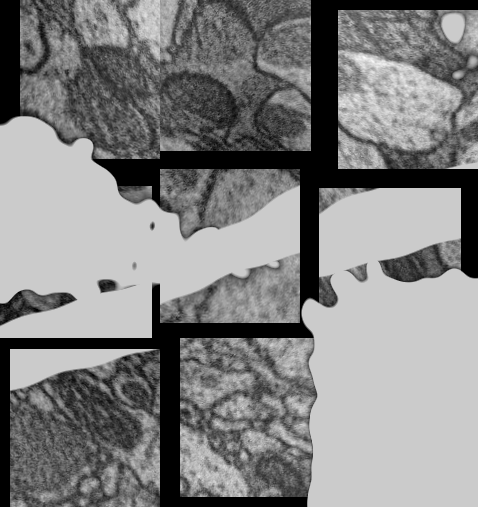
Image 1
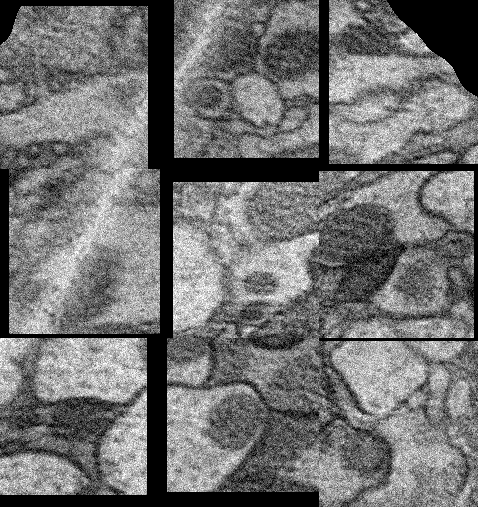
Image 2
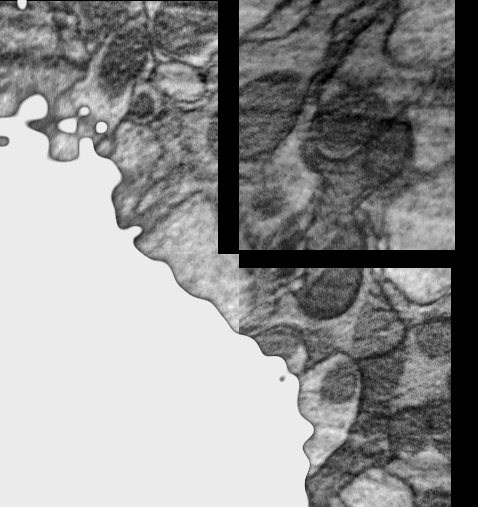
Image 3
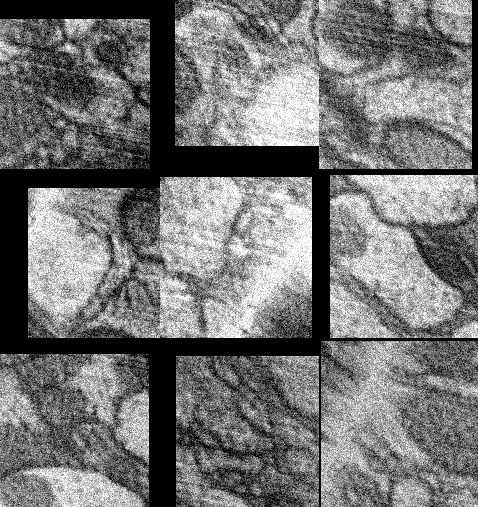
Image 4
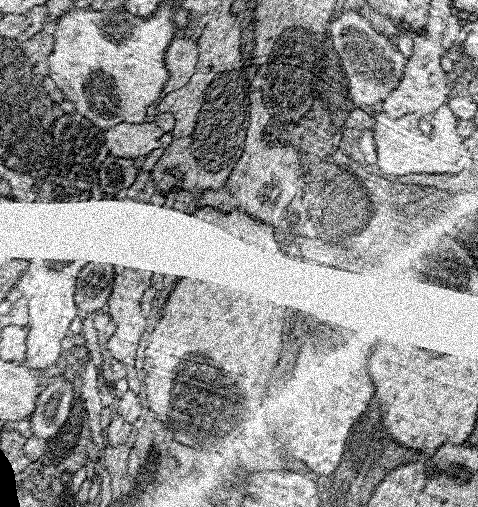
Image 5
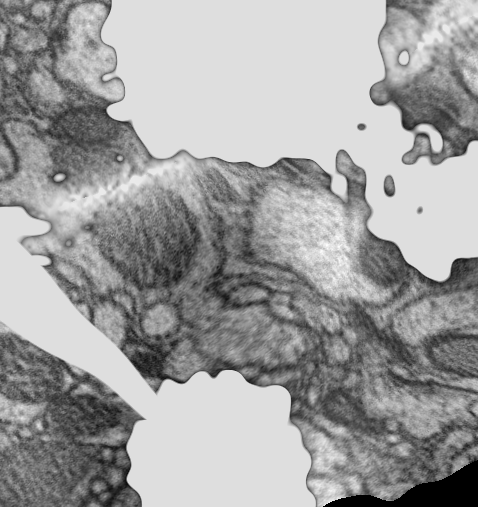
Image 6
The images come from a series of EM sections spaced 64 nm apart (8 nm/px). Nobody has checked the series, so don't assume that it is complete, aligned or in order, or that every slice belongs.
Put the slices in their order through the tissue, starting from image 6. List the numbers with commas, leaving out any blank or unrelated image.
6, 4, 3, 1, 2, 5

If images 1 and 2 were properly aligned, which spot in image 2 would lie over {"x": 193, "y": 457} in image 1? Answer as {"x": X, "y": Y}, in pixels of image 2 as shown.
{"x": 68, "y": 116}

